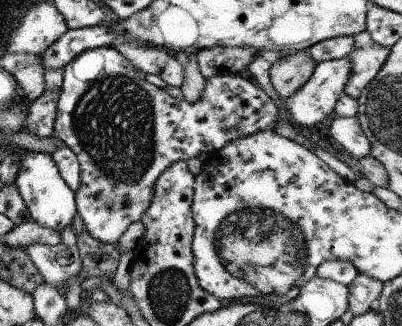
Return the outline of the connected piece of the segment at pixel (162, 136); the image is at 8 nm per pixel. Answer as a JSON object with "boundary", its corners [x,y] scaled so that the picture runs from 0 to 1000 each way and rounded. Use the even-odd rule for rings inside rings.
{"boundary":[[[239,144],[214,150],[199,166],[192,166],[174,190],[167,190],[154,209],[154,252],[147,270],[147,304],[137,331],[137,365],[132,368],[132,405],[144,414],[164,451],[169,451],[187,475],[199,512],[199,571],[182,589],[187,635],[192,653],[199,656],[199,675],[214,712],[241,739],[264,745],[266,752],[286,755],[299,721],[318,699],[321,687],[343,681],[358,644],[373,626],[381,598],[381,571],[393,537],[413,521],[428,500],[438,494],[463,494],[480,479],[490,482],[498,466],[522,472],[547,460],[565,436],[622,417],[642,402],[679,402],[682,387],[697,368],[694,337],[684,313],[667,301],[667,291],[642,270],[637,255],[614,230],[532,230],[510,245],[510,261],[502,279],[502,294],[483,316],[468,319],[458,304],[443,310],[423,298],[408,273],[393,270],[376,255],[368,255],[358,233],[361,227],[333,209],[308,172],[303,172],[284,144]]]}

